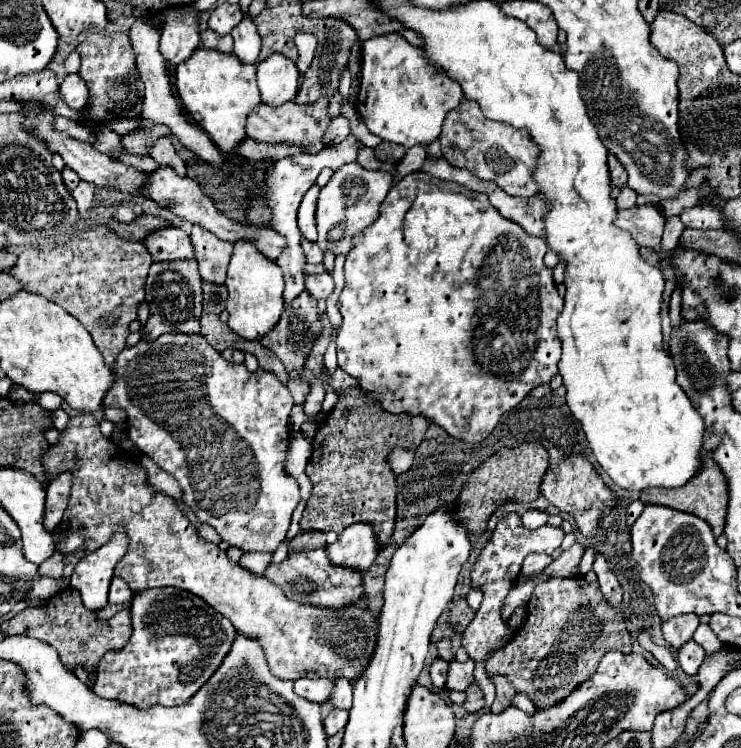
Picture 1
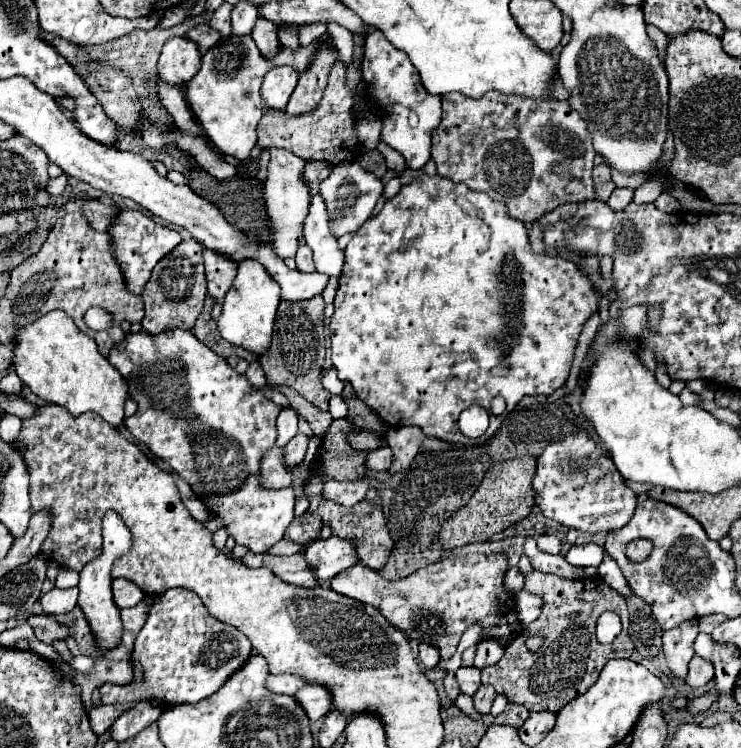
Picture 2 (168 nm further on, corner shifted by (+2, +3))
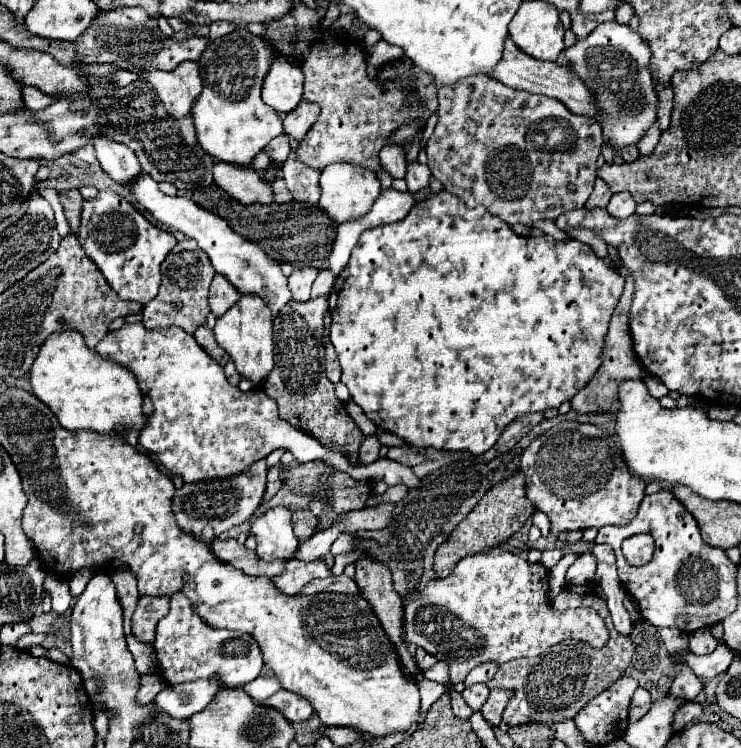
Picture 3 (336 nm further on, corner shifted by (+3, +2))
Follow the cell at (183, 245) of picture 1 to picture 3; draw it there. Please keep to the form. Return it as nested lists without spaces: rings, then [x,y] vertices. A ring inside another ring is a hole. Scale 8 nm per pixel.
[[[99,191],[95,199],[83,203],[79,237],[85,253],[97,263],[117,295],[143,305],[157,295],[161,283],[159,265],[177,243],[173,233],[151,225],[125,197],[113,191]]]

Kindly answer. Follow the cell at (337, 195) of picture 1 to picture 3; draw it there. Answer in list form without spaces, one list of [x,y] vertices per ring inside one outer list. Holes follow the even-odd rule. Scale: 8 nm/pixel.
[[[333,163],[325,171],[321,171],[321,189],[323,193],[321,193],[319,205],[327,213],[327,217],[333,219],[335,223],[361,219],[365,213],[369,213],[369,209],[373,207],[373,203],[381,193],[381,185],[375,173],[351,163]]]

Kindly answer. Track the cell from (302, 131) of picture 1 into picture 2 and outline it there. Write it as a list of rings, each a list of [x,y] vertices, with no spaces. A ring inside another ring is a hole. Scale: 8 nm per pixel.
[[[338,56],[330,70],[320,106],[314,112],[296,118],[286,116],[286,112],[282,110],[268,110],[262,116],[262,124],[258,126],[258,146],[284,148],[306,162],[320,160],[330,164],[342,164],[348,160],[356,160],[362,150],[362,144],[356,138],[352,106],[354,106],[354,90],[346,86],[346,64]]]

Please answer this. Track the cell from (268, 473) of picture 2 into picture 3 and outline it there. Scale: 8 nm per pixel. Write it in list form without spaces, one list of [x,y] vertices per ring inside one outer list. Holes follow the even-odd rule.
[[[261,459],[249,471],[237,477],[185,483],[181,489],[175,491],[173,497],[173,513],[177,517],[179,527],[185,529],[187,533],[193,533],[195,537],[201,537],[201,541],[211,543],[217,535],[247,521],[255,513],[255,509],[263,503],[265,477],[267,477],[267,465],[265,459]]]

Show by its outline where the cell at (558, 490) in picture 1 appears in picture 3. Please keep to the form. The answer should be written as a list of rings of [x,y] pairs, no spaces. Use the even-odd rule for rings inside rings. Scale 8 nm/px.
[[[563,421],[545,431],[523,451],[521,471],[527,477],[527,497],[551,521],[547,535],[551,543],[557,541],[561,531],[629,525],[637,515],[647,485],[629,473],[615,437],[591,423]]]

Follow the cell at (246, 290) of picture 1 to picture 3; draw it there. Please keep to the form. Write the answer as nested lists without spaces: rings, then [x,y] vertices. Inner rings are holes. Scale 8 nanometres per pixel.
[[[251,293],[241,295],[237,305],[233,305],[225,315],[217,317],[215,323],[215,339],[217,343],[231,355],[235,361],[237,371],[245,377],[251,379],[255,385],[263,383],[263,379],[271,373],[273,369],[273,313],[261,301],[261,297],[253,297]]]

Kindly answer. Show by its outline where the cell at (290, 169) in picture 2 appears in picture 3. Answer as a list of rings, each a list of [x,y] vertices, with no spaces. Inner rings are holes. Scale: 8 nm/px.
[[[275,137],[267,147],[265,147],[265,153],[271,157],[273,163],[277,165],[283,165],[289,157],[289,141],[285,137]]]

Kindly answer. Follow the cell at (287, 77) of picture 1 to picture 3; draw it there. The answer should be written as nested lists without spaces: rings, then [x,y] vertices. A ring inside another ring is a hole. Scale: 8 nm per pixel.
[[[277,59],[263,81],[263,101],[279,113],[289,113],[297,107],[301,97],[303,97],[301,67],[291,59]]]

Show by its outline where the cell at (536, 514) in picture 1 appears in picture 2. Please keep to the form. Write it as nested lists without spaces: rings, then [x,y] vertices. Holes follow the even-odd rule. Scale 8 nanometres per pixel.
[[[526,538],[524,554],[530,558],[534,570],[556,574],[556,576],[566,578],[566,580],[578,580],[578,578],[584,578],[586,576],[584,574],[584,568],[578,568],[578,566],[568,564],[564,560],[564,556],[552,556],[552,554],[546,554],[546,552],[538,550],[538,546],[536,546],[536,542],[532,538]]]

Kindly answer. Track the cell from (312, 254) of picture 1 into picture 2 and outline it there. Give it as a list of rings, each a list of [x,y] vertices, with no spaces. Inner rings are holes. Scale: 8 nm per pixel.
[[[302,244],[296,252],[296,270],[298,272],[316,272],[314,260],[312,260],[312,250],[306,244]]]

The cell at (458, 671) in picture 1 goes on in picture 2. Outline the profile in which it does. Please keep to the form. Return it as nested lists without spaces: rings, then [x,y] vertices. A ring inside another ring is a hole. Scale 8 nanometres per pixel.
[[[460,668],[458,672],[456,672],[456,680],[458,680],[458,684],[460,684],[460,690],[462,690],[462,694],[468,694],[468,696],[474,696],[476,694],[476,690],[480,688],[480,670],[478,668]]]

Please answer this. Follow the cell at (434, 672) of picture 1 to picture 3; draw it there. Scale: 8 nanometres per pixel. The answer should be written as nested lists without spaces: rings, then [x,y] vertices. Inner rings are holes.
[[[449,685],[449,697],[451,697],[451,707],[453,713],[461,719],[469,719],[469,715],[473,713],[473,709],[469,709],[469,705],[465,705],[465,699],[461,697],[461,693],[457,693],[451,685]]]

